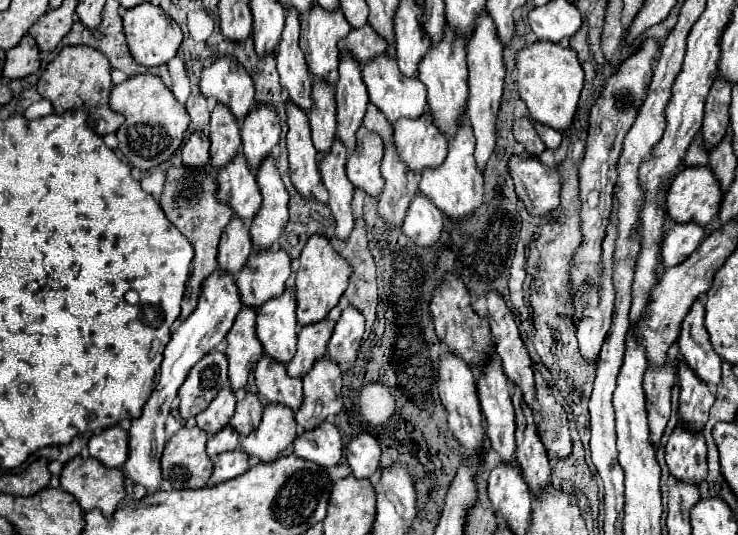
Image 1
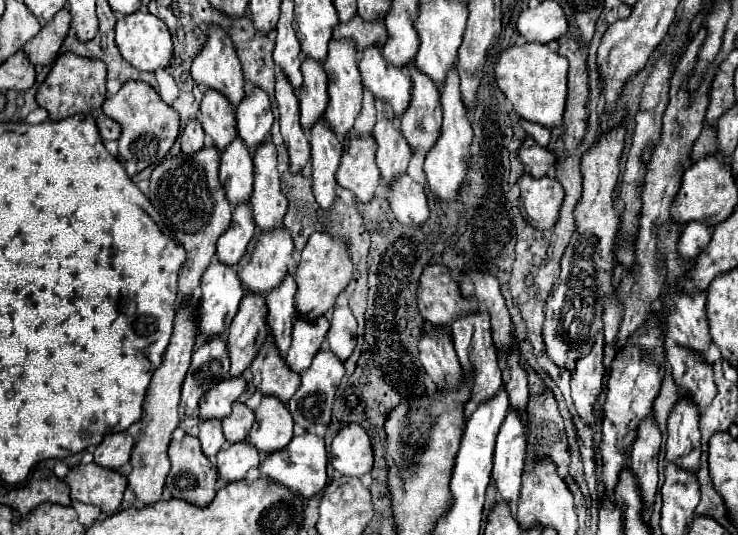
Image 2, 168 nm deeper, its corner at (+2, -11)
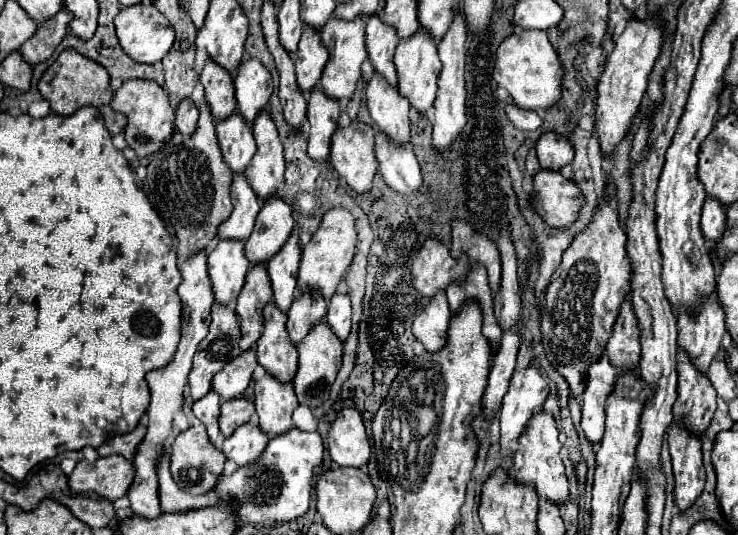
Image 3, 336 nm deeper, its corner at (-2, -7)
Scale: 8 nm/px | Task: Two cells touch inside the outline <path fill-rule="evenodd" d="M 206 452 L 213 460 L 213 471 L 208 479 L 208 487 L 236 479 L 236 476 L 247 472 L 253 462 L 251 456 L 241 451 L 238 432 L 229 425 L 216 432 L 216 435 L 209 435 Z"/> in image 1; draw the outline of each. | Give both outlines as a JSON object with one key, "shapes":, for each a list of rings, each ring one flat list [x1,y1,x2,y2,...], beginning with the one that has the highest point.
{"shapes":[[[227,425,216,432,216,435,209,435,206,444,206,452,211,460,215,461,219,454,237,450,240,448,240,437,238,432]],[[240,448,219,454,213,461,213,471,207,486,236,479,236,476,244,474,251,468,252,462,251,456,245,455]]]}

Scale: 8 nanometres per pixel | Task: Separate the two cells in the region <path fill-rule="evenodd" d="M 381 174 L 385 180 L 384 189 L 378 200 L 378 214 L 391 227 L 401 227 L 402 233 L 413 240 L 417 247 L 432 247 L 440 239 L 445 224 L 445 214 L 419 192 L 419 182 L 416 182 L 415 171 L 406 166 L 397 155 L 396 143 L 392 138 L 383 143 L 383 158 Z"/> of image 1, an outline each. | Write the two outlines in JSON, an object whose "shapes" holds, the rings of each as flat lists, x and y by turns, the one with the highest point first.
{"shapes":[[[392,138,383,143,381,174,385,184,378,200,378,214,389,226,401,227,412,197,419,191,419,182,416,182,415,171,397,155]],[[417,191,412,197,401,231,416,243,417,247,432,247,443,232,445,214,425,196]]]}

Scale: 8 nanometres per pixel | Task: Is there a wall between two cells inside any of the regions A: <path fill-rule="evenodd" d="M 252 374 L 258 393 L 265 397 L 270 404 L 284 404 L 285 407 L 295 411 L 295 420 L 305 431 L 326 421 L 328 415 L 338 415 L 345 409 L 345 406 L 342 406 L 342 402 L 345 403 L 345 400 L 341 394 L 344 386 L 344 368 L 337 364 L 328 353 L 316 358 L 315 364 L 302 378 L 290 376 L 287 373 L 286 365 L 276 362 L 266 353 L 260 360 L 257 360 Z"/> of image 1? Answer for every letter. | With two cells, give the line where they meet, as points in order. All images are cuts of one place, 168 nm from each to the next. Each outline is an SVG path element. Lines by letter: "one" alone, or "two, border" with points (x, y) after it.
A: two, border (301, 378), (302, 403), (296, 411)

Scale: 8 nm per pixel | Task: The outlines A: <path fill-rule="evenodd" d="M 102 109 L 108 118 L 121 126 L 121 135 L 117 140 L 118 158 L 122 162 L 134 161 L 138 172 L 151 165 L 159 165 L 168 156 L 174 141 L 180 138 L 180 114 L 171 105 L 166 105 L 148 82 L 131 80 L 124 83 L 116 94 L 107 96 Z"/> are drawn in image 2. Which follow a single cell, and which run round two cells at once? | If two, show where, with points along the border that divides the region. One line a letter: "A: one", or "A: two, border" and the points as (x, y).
A: one

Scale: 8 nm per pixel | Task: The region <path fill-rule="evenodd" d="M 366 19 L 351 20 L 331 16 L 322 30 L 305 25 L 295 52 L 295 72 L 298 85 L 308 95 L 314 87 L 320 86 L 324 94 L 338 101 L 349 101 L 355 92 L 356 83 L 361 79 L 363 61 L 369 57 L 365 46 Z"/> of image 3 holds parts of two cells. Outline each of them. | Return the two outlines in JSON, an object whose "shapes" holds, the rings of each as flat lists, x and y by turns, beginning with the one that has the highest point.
{"shapes":[[[331,16,331,19,328,19,322,30,319,31,322,44,329,54,322,78,319,80,319,86,331,99,349,101,355,92,356,83,361,79,360,67,362,67,363,61,369,57,365,46,365,23,366,19,363,17,342,20]],[[305,25,294,58,297,82,304,94,319,86,328,59,328,50,318,30]]]}

